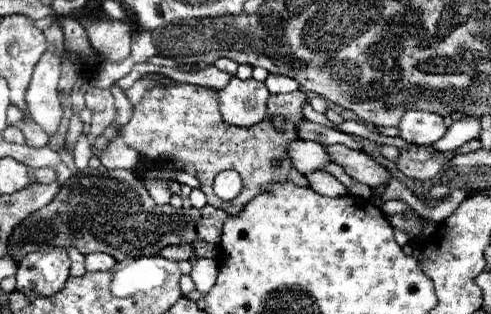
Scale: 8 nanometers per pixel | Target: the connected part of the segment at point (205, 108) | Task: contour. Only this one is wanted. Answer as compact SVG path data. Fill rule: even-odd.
M170 85L170 87L156 87L148 91L142 101L134 107L134 115L128 121L126 127L122 127L124 141L136 149L140 155L156 161L158 157L172 159L180 165L184 165L186 173L192 173L200 179L202 191L208 197L208 203L216 209L226 211L228 215L236 215L242 211L242 207L260 193L262 185L268 183L296 183L296 185L308 185L306 177L296 171L290 165L290 159L286 155L286 147L292 139L296 139L296 123L302 119L302 105L304 105L304 93L292 91L282 95L270 95L268 97L268 119L252 125L252 127L232 127L226 125L216 113L216 89L208 87L196 87L196 85ZM284 115L284 127L274 129L270 117ZM274 159L280 159L280 165L272 165ZM234 169L242 177L242 193L234 201L222 201L212 191L214 177L224 171Z

